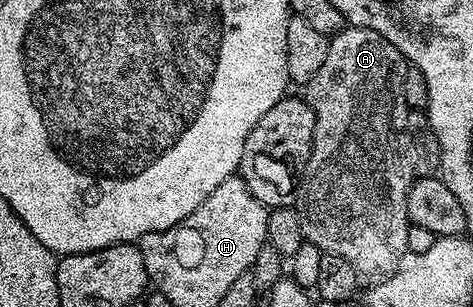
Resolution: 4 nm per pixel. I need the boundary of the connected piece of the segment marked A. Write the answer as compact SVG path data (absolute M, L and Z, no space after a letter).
M362 26L343 28L340 33L330 38L328 57L324 59L324 65L320 68L320 72L316 72L316 76L312 76L312 80L304 91L316 116L316 128L309 155L304 163L302 181L298 187L296 199L303 239L312 243L316 248L320 248L323 254L340 255L344 260L348 260L348 264L352 264L352 268L358 270L359 275L371 274L371 279L374 280L381 280L393 272L400 264L402 257L408 252L406 245L408 244L408 228L411 226L408 216L408 192L416 175L412 164L412 140L408 136L408 107L404 100L404 72L407 65L405 56L388 40L384 40L384 36L380 36L380 32L365 30Z

